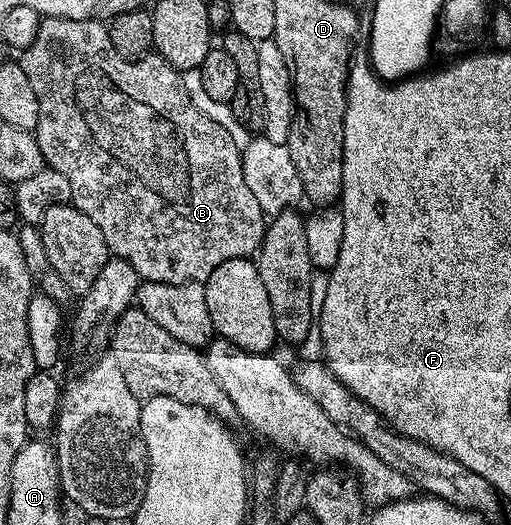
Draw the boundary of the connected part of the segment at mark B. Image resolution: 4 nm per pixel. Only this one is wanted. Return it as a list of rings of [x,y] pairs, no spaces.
[[[41,17],[40,27],[33,42],[22,50],[18,58],[19,64],[26,72],[30,85],[34,88],[34,96],[38,96],[38,124],[34,131],[38,148],[42,148],[45,163],[51,169],[62,172],[66,180],[70,180],[72,189],[71,205],[77,206],[98,228],[102,228],[102,236],[106,240],[109,251],[115,257],[126,260],[138,272],[143,280],[140,289],[136,291],[135,305],[154,324],[166,328],[174,340],[182,340],[182,344],[190,344],[197,348],[207,347],[214,337],[210,308],[206,308],[205,280],[226,260],[235,258],[252,258],[260,249],[266,229],[266,216],[262,208],[258,208],[258,200],[254,200],[254,192],[246,188],[246,176],[242,176],[241,147],[234,144],[230,132],[222,128],[222,124],[214,124],[210,116],[198,112],[186,92],[181,71],[161,58],[155,52],[149,52],[135,60],[124,58],[115,50],[108,35],[108,26],[100,20],[70,20],[69,18]]]

